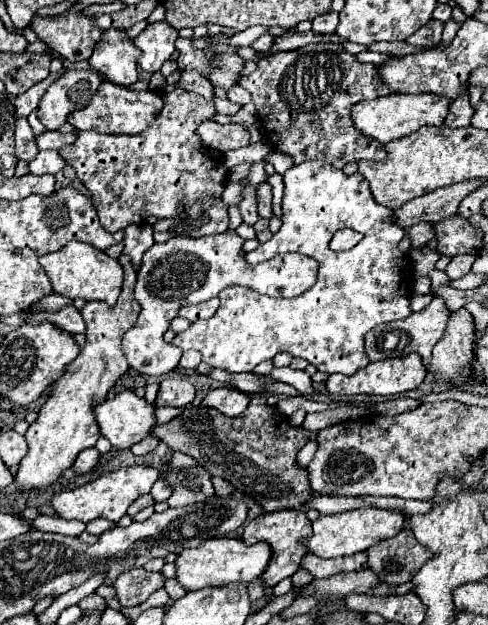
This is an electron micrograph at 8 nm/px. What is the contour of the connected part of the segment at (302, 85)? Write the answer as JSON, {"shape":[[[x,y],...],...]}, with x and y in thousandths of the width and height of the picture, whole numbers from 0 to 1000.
{"shape":[[[631,70],[611,80],[553,86],[545,93],[533,93],[525,112],[508,122],[496,122],[488,134],[496,134],[516,150],[541,227],[570,243],[594,246],[607,262],[619,262],[627,256],[664,256],[684,262],[689,269],[705,269],[725,256],[775,259],[791,250],[787,230],[775,230],[775,224],[762,224],[725,205],[717,173],[742,160],[807,147],[775,125],[775,109],[766,102],[734,99],[730,90],[713,86],[697,70]]]}

